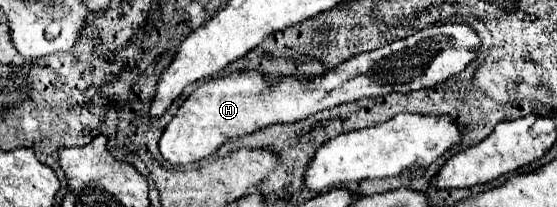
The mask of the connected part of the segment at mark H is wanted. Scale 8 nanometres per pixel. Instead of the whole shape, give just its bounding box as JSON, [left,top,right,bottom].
[159,23,479,165]

